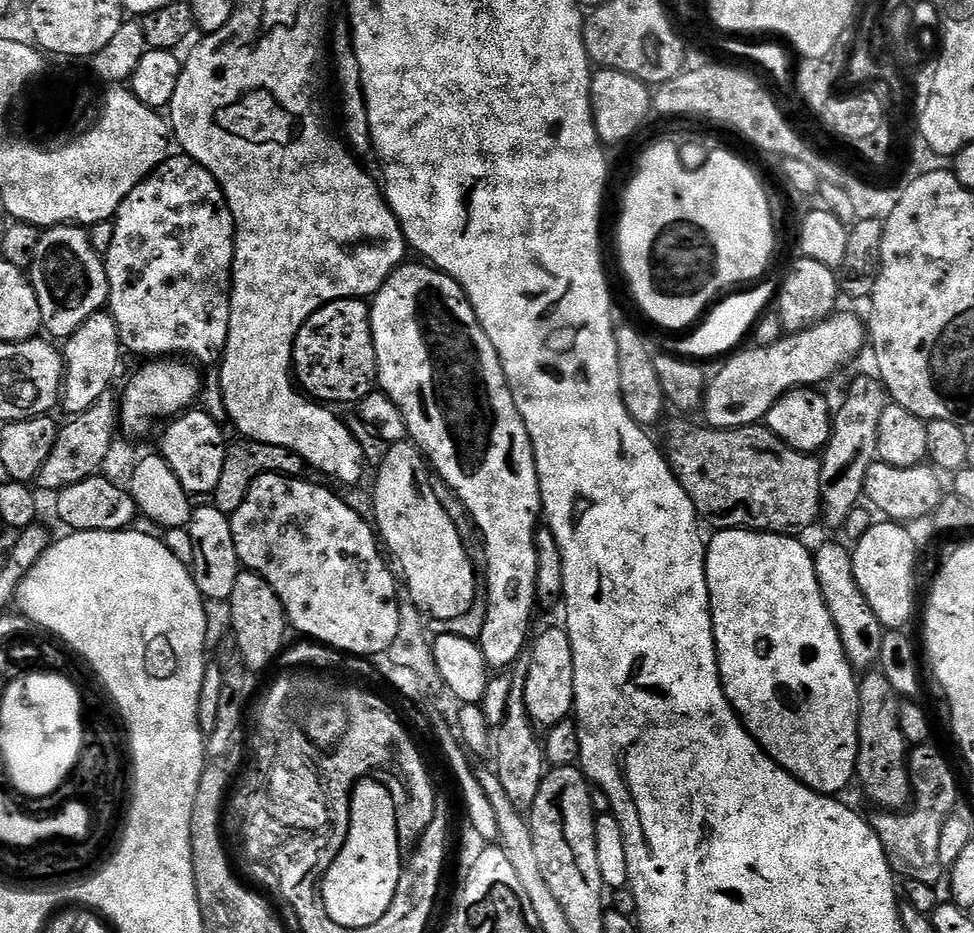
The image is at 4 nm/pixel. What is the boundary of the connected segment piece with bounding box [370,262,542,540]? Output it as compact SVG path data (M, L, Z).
M405 262L395 268L371 297L377 387L398 406L412 443L426 453L435 475L439 479L441 476L456 491L482 539L491 538L492 532L488 528L535 530L542 524L536 455L512 397L512 387L504 378L498 350L494 350L494 342L486 338L486 330L482 330L460 283L438 268L419 263Z

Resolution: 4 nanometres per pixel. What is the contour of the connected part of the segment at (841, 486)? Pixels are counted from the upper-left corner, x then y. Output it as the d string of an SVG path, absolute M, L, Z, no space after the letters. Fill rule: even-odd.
M875 375L860 376L848 388L840 408L835 409L832 422L832 437L822 450L820 460L820 502L822 505L822 520L828 524L844 524L848 515L856 508L856 503L864 496L866 474L872 464L877 463L876 447L878 446L878 422L882 422L882 410L886 410L890 403L888 389Z

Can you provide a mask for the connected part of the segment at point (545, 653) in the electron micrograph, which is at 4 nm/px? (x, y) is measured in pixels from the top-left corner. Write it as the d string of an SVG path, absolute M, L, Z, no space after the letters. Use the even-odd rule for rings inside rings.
M563 627L548 628L540 637L530 644L530 655L527 657L528 673L524 687L524 701L528 717L533 725L549 730L573 715L576 707L574 698L574 654L570 638Z

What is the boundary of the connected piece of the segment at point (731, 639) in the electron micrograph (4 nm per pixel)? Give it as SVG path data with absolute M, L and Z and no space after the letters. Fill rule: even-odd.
M726 528L715 533L716 537L713 540L709 539L706 544L706 555L704 561L706 562L706 582L708 583L708 593L710 594L710 606L712 607L712 629L714 630L714 642L716 643L716 661L720 667L720 681L724 687L724 693L726 698L732 704L732 708L744 722L745 728L748 729L748 733L755 738L756 743L767 752L768 757L774 761L775 764L779 764L781 768L784 768L795 776L801 784L805 784L807 788L813 788L818 793L825 796L836 796L840 794L840 791L847 786L848 783L853 783L856 776L856 759L858 758L858 750L860 749L860 739L858 738L858 718L860 717L860 686L858 683L857 673L854 671L852 664L848 660L846 650L842 646L842 638L838 634L838 630L834 626L832 621L832 615L830 610L826 606L824 601L824 595L820 589L820 583L818 582L818 574L816 573L816 562L813 553L808 552L808 548L803 544L803 539L794 536L779 536L776 532L757 532L750 528Z

